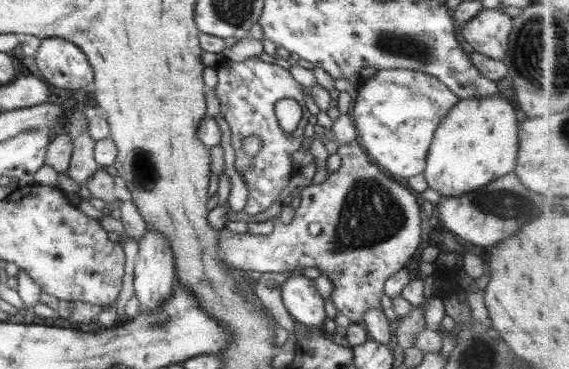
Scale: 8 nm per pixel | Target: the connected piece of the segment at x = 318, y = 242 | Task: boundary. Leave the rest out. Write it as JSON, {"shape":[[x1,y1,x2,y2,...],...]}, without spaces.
{"shape":[[355,142,338,146,340,165,320,184,305,186,299,193,300,203,294,209,295,214,289,224,282,224,279,216,273,217,273,230,267,236,249,233,234,234,228,229,220,229,218,252,221,258,234,271,255,270,256,272,283,273,293,268,318,268,319,274,326,276,332,284,330,300,335,309,344,314,351,323,362,324,362,313,368,309,380,307,383,286,391,274,398,272,410,260,414,250,420,244,421,205,415,193,392,181,379,166,365,154,363,148]]}

